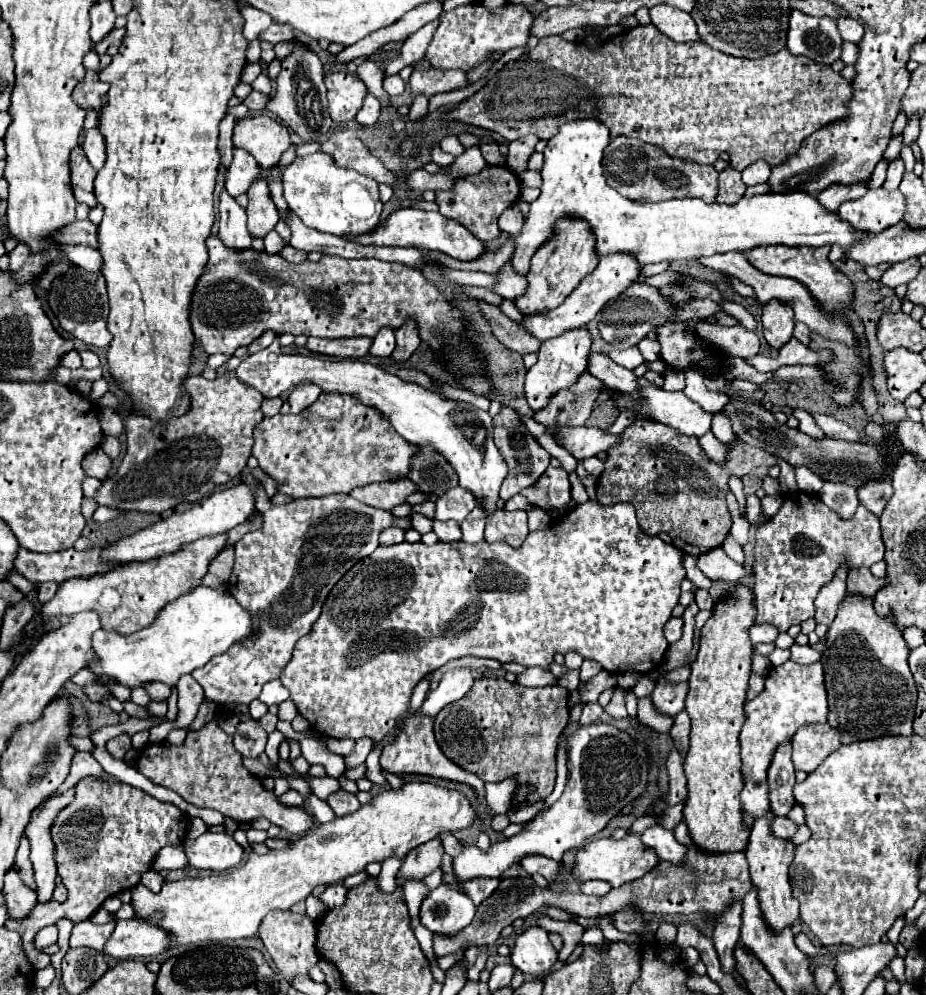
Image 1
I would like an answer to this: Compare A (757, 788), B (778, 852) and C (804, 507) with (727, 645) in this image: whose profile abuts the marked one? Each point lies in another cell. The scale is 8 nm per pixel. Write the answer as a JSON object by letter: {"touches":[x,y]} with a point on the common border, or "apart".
{"A":{"touches":[740,757]},"B":{"touches":[748,839]},"C":{"touches":[753,608]}}

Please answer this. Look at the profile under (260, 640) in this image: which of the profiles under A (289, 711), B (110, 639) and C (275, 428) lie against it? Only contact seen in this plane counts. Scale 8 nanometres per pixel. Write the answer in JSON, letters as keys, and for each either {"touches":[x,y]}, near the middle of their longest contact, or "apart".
{"A":"apart","B":{"touches":[238,641]},"C":{"touches":[322,496]}}

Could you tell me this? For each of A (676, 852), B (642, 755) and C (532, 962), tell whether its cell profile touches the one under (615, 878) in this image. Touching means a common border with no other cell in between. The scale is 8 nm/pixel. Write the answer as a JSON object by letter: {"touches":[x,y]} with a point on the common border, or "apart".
{"A":{"touches":[650,847]},"B":{"touches":[586,843]},"C":"apart"}

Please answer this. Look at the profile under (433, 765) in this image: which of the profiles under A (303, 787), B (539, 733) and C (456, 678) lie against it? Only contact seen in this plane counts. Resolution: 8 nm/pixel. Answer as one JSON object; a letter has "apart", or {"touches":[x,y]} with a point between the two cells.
{"A":"apart","B":{"touches":[451,759]},"C":{"touches":[423,718]}}

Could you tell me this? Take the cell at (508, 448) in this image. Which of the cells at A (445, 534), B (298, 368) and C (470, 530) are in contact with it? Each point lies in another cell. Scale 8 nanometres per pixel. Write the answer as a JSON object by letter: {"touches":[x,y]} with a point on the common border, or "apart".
{"A":"apart","B":{"touches":[502,456]},"C":"apart"}

